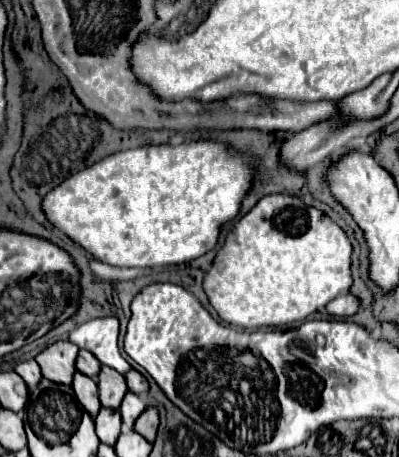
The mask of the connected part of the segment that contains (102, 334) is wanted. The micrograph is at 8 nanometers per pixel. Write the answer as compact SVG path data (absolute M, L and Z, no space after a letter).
M100 317L80 325L70 333L70 341L80 349L94 353L94 357L98 357L102 365L112 367L122 375L130 371L128 361L118 351L118 319L116 317Z

